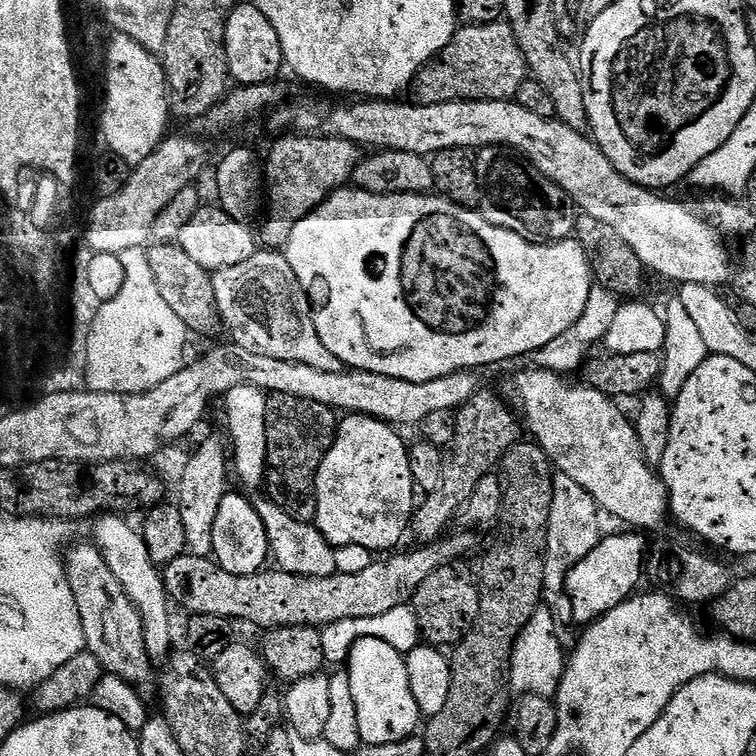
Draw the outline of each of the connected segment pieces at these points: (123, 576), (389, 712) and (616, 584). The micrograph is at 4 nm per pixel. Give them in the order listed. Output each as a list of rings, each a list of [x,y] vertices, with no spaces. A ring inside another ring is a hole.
[[[120,514],[97,515],[91,539],[94,541],[94,547],[100,551],[100,556],[110,570],[110,574],[124,589],[129,601],[142,617],[142,636],[144,634],[152,644],[164,644],[168,640],[168,632],[164,629],[163,622],[160,621],[164,616],[164,608],[160,605],[162,576],[157,565],[153,564],[146,554],[146,546],[142,542],[139,531],[135,527],[131,528],[124,519],[125,517]]]
[[[362,638],[352,643],[346,657],[346,683],[356,711],[356,734],[364,744],[389,744],[409,739],[416,728],[418,703],[408,688],[405,659],[378,638]]]
[[[608,534],[604,541],[590,554],[571,568],[564,580],[563,595],[568,596],[568,612],[580,623],[587,626],[600,619],[614,606],[628,599],[637,591],[636,583],[642,580],[642,563],[646,558],[643,535],[614,536]]]

